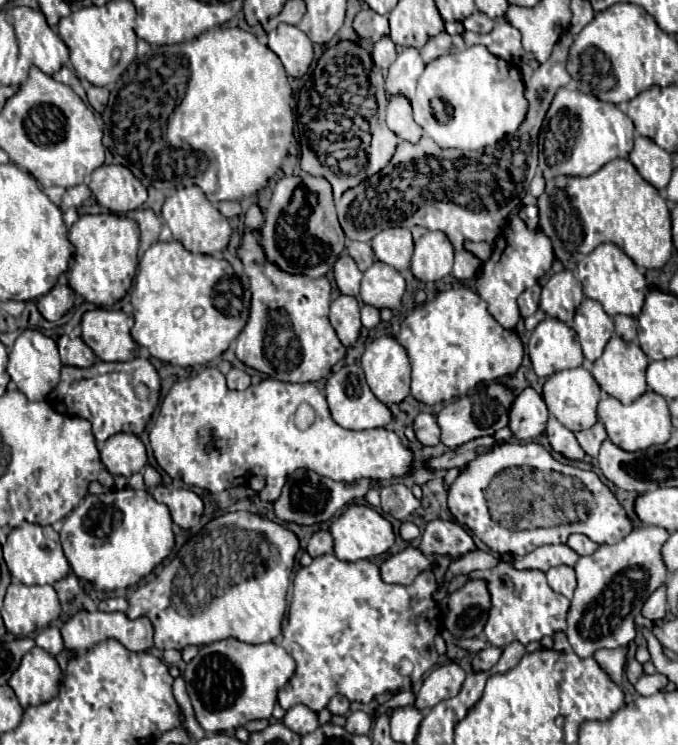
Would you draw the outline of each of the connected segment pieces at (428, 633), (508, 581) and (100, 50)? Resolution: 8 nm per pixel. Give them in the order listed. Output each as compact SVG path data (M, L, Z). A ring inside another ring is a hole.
M333 553L323 555L313 559L313 563L309 567L301 567L295 575L295 583L293 583L293 601L289 607L289 617L287 617L287 625L283 629L283 649L297 661L297 669L295 675L289 679L289 689L281 689L279 691L279 705L283 709L291 709L297 703L307 705L309 709L313 709L315 713L323 711L329 703L331 697L335 695L345 695L349 701L357 701L357 703L371 703L377 695L385 693L385 691L401 691L401 689L411 689L411 685L423 679L423 675L437 663L437 651L435 651L435 635L441 633L443 629L443 619L441 619L441 603L433 597L435 591L439 589L435 575L431 571L421 573L411 585L389 585L381 579L379 575L379 567L375 563L371 563L369 559L361 559L361 561L339 561Z
M501 561L499 565L485 569L485 571L473 571L473 579L487 579L489 593L491 593L491 611L489 621L485 625L485 637L495 647L507 647L513 641L519 641L523 645L531 641L541 641L543 637L555 639L559 631L567 629L565 617L569 611L571 601L567 597L559 597L545 579L543 571L537 569L515 569L513 565Z
M109 1L109 5L85 7L59 21L59 35L71 51L71 65L79 79L85 79L97 87L119 81L123 75L121 71L125 71L127 65L135 59L135 17L137 15L131 1ZM115 49L121 51L119 59L113 59Z

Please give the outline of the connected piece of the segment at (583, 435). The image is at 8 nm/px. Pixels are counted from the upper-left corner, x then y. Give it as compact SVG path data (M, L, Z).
M595 423L591 429L585 429L585 431L579 431L575 433L579 445L583 447L583 451L589 455L589 457L597 457L599 455L599 447L601 443L607 439L607 431L601 423Z

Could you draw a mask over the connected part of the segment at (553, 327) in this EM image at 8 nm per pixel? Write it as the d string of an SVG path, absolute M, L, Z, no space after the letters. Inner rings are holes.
M545 317L529 337L527 353L539 377L551 377L557 371L573 369L583 363L581 345L575 331L563 321Z

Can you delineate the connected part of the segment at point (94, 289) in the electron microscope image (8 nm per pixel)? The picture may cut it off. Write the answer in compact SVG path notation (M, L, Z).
M113 213L83 215L69 229L69 241L75 245L75 257L69 265L69 287L97 307L111 307L123 299L137 271L137 223Z

